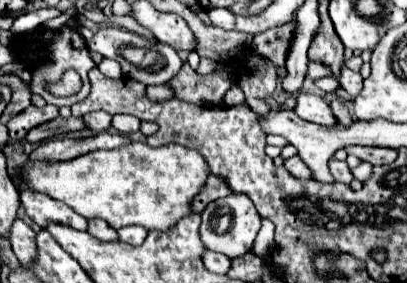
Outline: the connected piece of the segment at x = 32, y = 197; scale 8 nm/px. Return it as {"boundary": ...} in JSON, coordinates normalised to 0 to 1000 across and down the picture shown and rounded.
{"boundary":[[[57,668],[47,696],[52,696],[52,717],[57,717],[66,760],[101,809],[120,781],[145,781],[145,788],[160,788],[160,795],[170,795],[179,809],[194,809],[194,816],[214,809],[214,774],[199,767],[194,753],[179,753],[179,739],[170,739],[150,710],[130,710],[125,696],[111,696],[106,682],[81,682],[76,668]]]}

